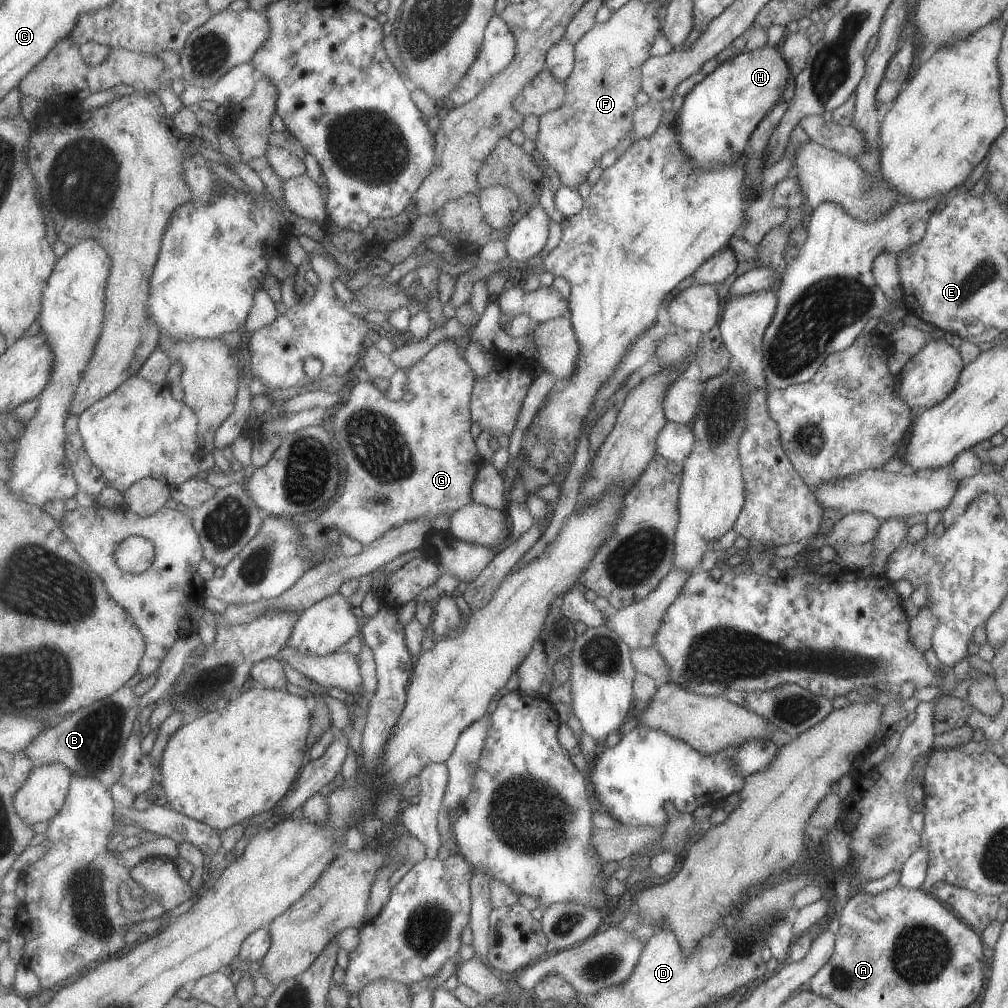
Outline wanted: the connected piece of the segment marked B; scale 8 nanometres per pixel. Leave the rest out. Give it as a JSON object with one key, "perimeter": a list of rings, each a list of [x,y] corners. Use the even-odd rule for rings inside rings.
{"perimeter":[[[126,685],[114,696],[68,715],[60,722],[56,720],[56,728],[49,727],[42,732],[26,748],[26,754],[30,756],[36,767],[62,762],[71,768],[75,775],[98,778],[108,788],[112,788],[116,783],[122,784],[123,760],[127,754],[127,742],[138,731],[137,718],[142,710],[141,700],[138,700],[140,696],[136,694],[136,690],[132,689]]]}

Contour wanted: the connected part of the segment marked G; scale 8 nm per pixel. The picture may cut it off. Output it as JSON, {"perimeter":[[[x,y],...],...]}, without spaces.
{"perimeter":[[[444,338],[444,340],[432,349],[430,354],[427,354],[412,370],[407,370],[409,375],[409,381],[407,388],[413,391],[416,395],[415,399],[411,401],[406,401],[404,399],[400,400],[390,400],[386,396],[386,392],[382,392],[378,386],[373,382],[371,376],[363,376],[359,381],[352,384],[352,392],[348,398],[348,402],[341,404],[342,406],[336,411],[334,418],[332,418],[333,430],[332,433],[335,435],[336,443],[339,444],[343,450],[343,458],[345,459],[347,466],[347,477],[346,486],[344,486],[343,493],[341,497],[330,506],[330,510],[322,516],[322,518],[316,518],[318,514],[312,514],[318,522],[322,522],[326,526],[327,530],[336,529],[346,536],[356,539],[365,545],[376,544],[380,538],[384,538],[386,534],[392,532],[395,528],[400,528],[404,526],[406,522],[417,520],[422,516],[428,516],[428,518],[435,519],[437,516],[442,516],[442,514],[448,514],[450,518],[454,517],[454,514],[458,510],[464,509],[464,506],[468,506],[470,502],[475,502],[474,500],[474,484],[476,484],[476,478],[480,474],[480,470],[483,469],[484,461],[480,452],[478,452],[478,442],[477,438],[474,438],[472,434],[472,428],[474,428],[474,418],[473,418],[473,394],[476,390],[476,384],[478,384],[478,376],[474,372],[474,368],[468,364],[464,356],[465,344],[459,342],[454,338]]]}

